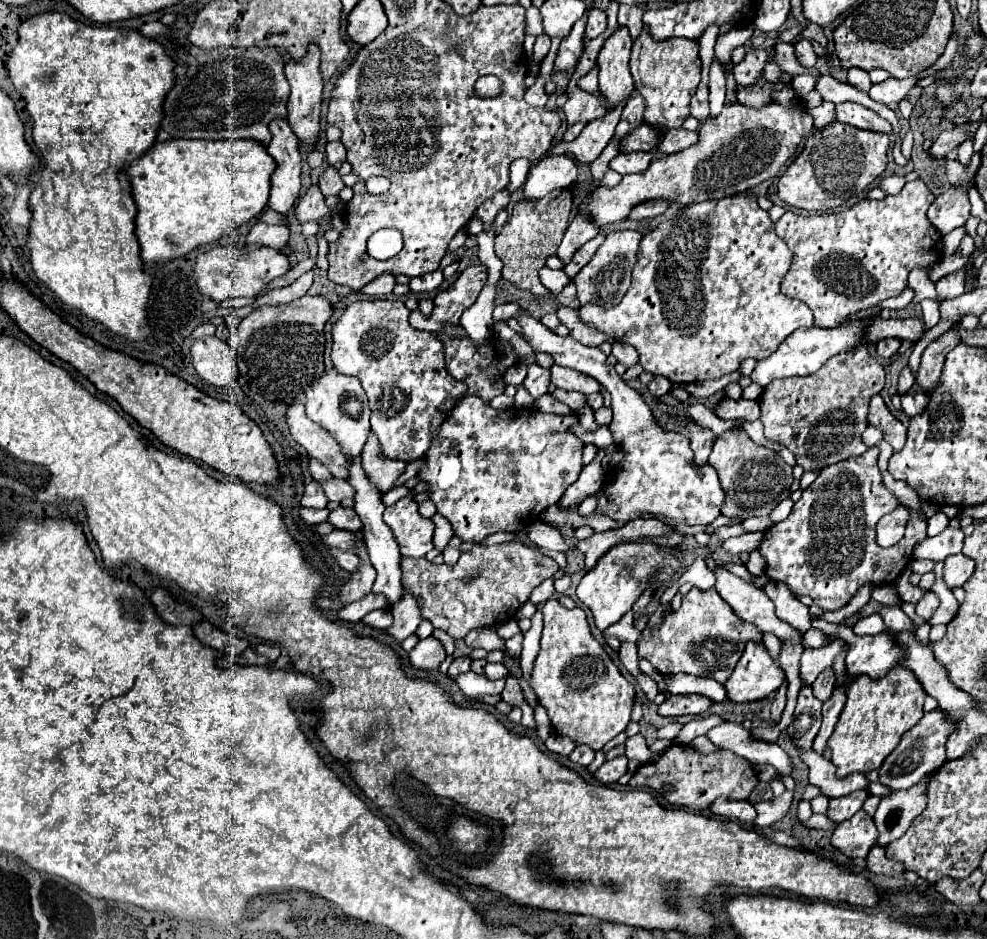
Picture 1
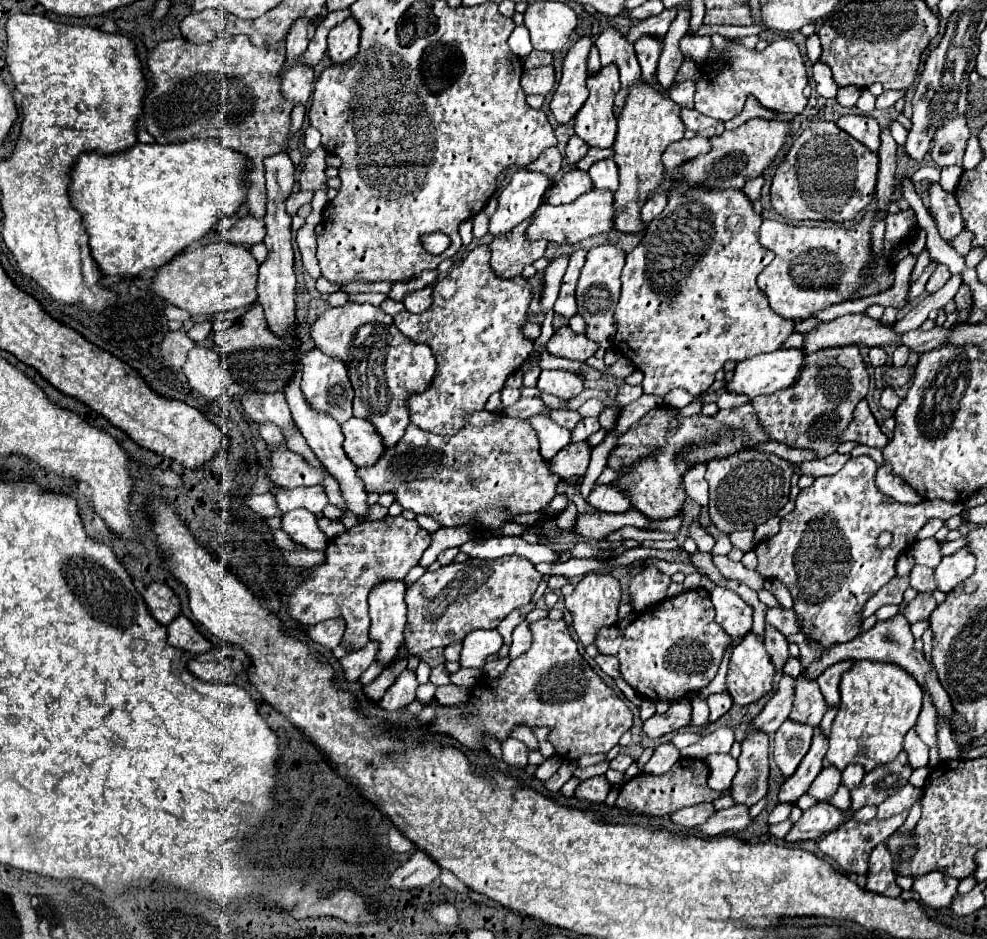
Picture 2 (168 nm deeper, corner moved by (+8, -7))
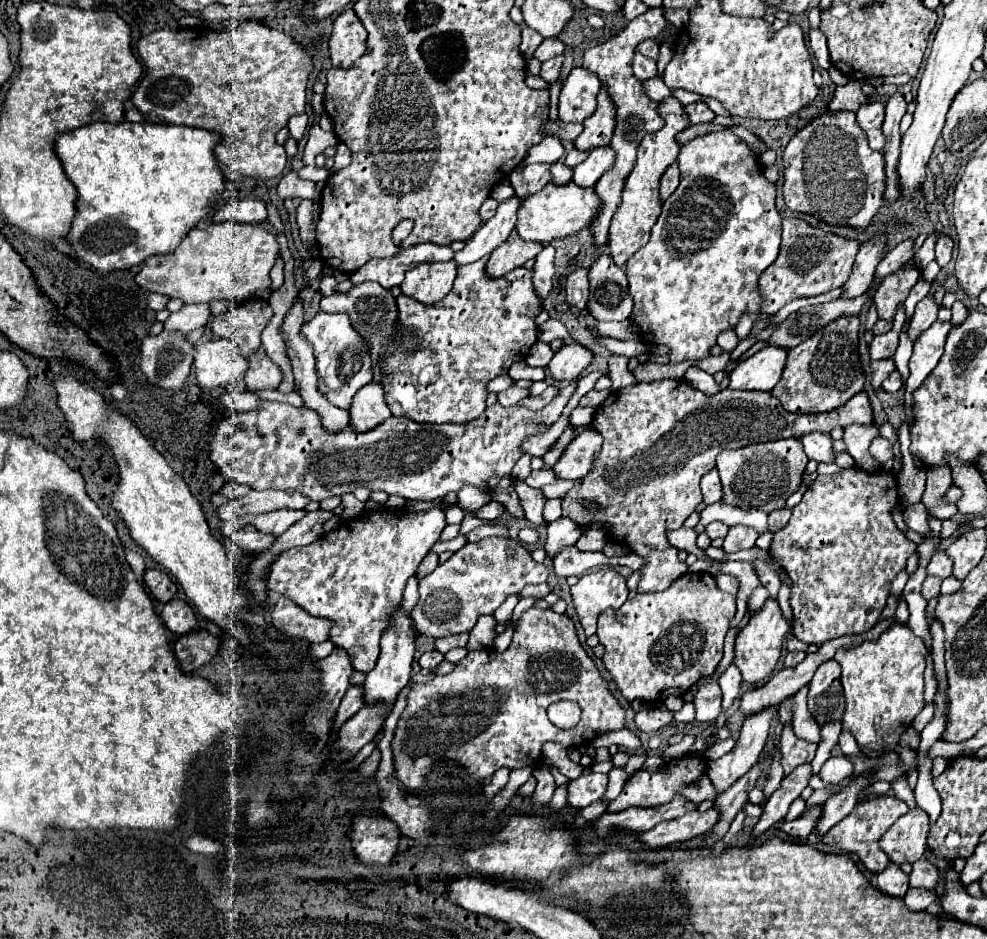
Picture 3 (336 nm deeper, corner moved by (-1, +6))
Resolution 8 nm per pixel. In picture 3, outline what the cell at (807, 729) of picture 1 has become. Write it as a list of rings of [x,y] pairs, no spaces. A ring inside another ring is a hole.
[[[788,723],[782,733],[780,733],[780,765],[784,769],[784,773],[788,775],[794,767],[802,765],[802,763],[808,763],[814,759],[814,753],[816,753],[816,745],[814,743],[808,743],[800,737],[794,735],[794,729],[792,729],[792,723]]]

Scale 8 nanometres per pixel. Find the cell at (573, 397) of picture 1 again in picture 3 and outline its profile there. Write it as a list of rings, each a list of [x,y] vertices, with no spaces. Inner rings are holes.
[[[510,387],[506,391],[502,391],[498,395],[498,403],[502,405],[518,405],[522,399],[530,397],[530,391],[528,389],[520,389],[520,387]]]

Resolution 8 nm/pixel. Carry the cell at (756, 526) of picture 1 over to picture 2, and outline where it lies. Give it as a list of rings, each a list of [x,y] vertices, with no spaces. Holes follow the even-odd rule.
[[[773,516],[769,522],[761,524],[757,530],[755,530],[755,538],[757,540],[765,540],[765,538],[771,538],[779,532],[779,516]]]

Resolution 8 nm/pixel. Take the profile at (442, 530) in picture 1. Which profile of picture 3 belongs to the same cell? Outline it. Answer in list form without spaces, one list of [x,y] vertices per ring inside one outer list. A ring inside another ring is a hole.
[[[428,553],[428,555],[422,559],[422,563],[420,563],[418,571],[416,571],[416,577],[418,577],[418,579],[426,577],[426,573],[432,571],[436,565],[438,565],[438,555],[436,555],[436,553]]]

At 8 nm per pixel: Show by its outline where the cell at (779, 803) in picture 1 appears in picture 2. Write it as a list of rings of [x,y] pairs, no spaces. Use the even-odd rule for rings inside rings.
[[[731,806],[725,810],[717,810],[713,812],[711,820],[707,820],[705,824],[699,824],[695,830],[707,838],[721,836],[725,832],[739,832],[751,824],[747,810],[749,810],[747,806]]]

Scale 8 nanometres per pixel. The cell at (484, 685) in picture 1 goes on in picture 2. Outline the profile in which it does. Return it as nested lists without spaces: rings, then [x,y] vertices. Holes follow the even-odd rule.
[[[431,682],[419,685],[419,687],[416,690],[415,698],[419,700],[421,703],[428,705],[434,697],[436,688],[437,687],[434,684],[431,684]]]

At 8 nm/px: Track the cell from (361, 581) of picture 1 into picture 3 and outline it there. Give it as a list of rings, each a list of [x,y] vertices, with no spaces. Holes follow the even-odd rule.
[[[434,507],[420,513],[394,511],[386,517],[386,509],[366,511],[360,517],[342,521],[332,533],[322,535],[310,545],[292,547],[280,555],[278,561],[270,567],[268,589],[292,599],[304,611],[314,617],[326,617],[334,621],[334,629],[330,631],[330,641],[338,647],[344,647],[354,655],[356,671],[370,671],[376,665],[380,653],[380,633],[386,627],[386,615],[394,603],[400,603],[404,585],[408,577],[412,577],[424,559],[424,555],[432,549],[432,545],[440,539],[442,529],[446,527],[444,511]]]

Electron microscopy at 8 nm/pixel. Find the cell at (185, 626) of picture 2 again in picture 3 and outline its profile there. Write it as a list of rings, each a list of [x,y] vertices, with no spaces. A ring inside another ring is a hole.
[[[172,599],[172,601],[168,601],[168,603],[162,607],[160,617],[162,617],[164,625],[166,625],[172,633],[176,633],[176,635],[188,635],[188,633],[200,629],[192,605],[186,603],[186,601],[182,601],[182,599]]]

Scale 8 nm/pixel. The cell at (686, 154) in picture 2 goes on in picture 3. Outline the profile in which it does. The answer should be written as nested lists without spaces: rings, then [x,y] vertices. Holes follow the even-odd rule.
[[[730,129],[712,131],[684,143],[678,155],[678,169],[680,185],[670,199],[664,201],[650,241],[626,263],[628,287],[634,299],[630,321],[646,343],[670,349],[670,365],[710,357],[722,331],[736,329],[740,319],[748,313],[762,313],[758,279],[778,257],[782,221],[774,207],[776,185],[766,181],[758,159],[750,155],[748,145]]]

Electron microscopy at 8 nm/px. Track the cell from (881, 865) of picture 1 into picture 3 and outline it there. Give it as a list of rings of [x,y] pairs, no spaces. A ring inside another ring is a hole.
[[[890,861],[888,867],[878,873],[878,887],[882,893],[894,895],[894,897],[904,897],[904,893],[908,889],[908,875],[900,869],[900,865]]]

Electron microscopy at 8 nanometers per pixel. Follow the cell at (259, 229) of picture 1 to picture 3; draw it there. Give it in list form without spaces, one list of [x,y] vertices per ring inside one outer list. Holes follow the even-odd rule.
[[[256,199],[234,201],[224,207],[220,213],[214,215],[214,221],[238,221],[238,223],[264,223],[266,221],[266,207]]]

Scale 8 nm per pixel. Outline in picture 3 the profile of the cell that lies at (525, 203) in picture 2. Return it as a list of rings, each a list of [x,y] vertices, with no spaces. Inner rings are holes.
[[[510,197],[506,201],[498,203],[496,215],[486,221],[468,241],[466,247],[462,251],[454,253],[454,261],[458,265],[468,265],[474,263],[478,259],[482,259],[484,255],[492,253],[494,247],[498,247],[500,243],[504,243],[510,235],[510,231],[516,227],[516,213],[520,209],[520,205],[524,203],[524,197]]]

